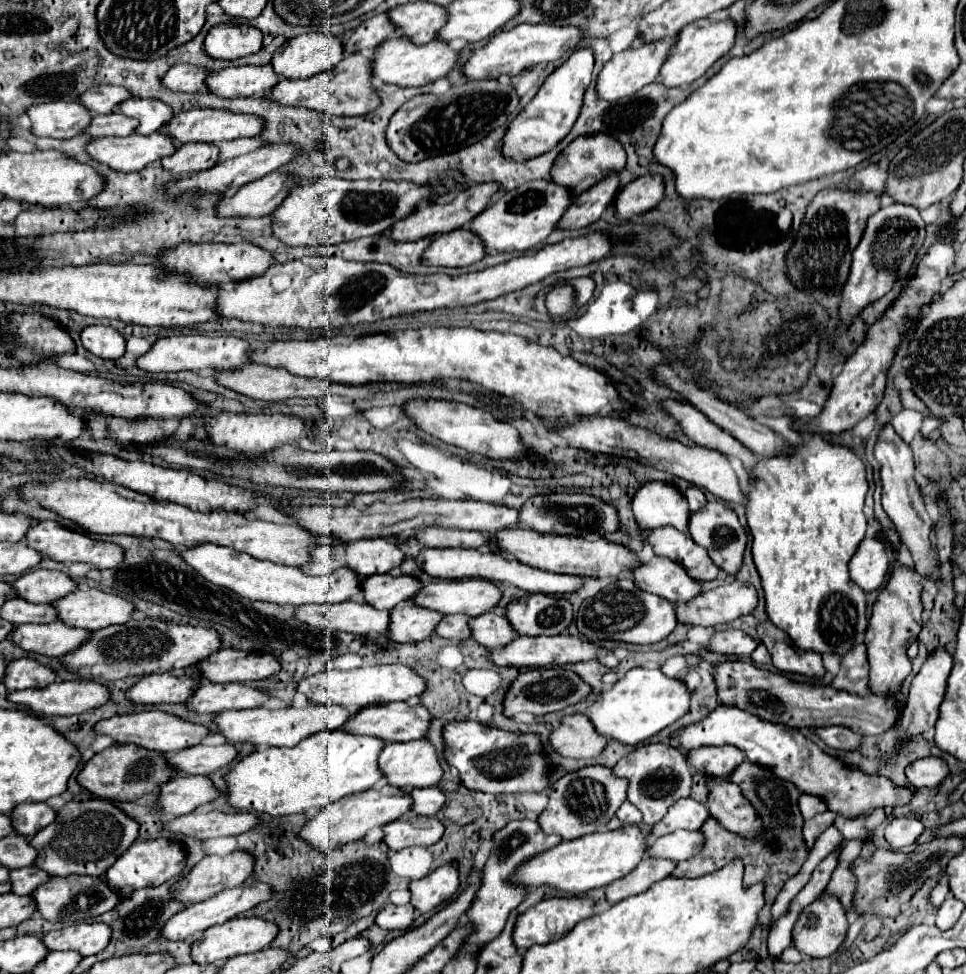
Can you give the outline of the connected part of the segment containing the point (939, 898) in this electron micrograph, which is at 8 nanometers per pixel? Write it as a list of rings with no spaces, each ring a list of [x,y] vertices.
[[[941,876],[941,880],[939,880],[939,884],[933,888],[933,892],[931,892],[931,902],[933,902],[933,906],[939,906],[945,898],[947,898],[947,894],[949,894],[949,886],[947,886],[947,876]]]

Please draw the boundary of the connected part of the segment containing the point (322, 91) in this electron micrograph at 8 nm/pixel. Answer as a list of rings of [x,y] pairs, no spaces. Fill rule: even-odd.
[[[357,52],[357,54],[351,54],[351,56],[343,58],[331,70],[315,74],[311,78],[281,80],[267,98],[277,100],[279,104],[305,106],[305,108],[321,110],[321,112],[333,114],[333,116],[357,116],[357,114],[373,112],[381,104],[381,98],[379,98],[379,94],[377,94],[377,90],[373,88],[371,82],[373,82],[373,78],[371,78],[371,58]]]

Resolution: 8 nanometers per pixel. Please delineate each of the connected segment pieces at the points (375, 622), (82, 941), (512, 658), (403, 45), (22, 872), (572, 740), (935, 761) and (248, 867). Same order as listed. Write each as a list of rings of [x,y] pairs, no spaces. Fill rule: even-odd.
[[[347,600],[341,604],[305,604],[299,606],[295,614],[301,622],[311,626],[363,636],[385,634],[391,622],[389,610],[377,610],[371,604],[357,600]]]
[[[79,922],[65,926],[63,930],[49,932],[43,944],[49,950],[77,950],[83,956],[97,954],[107,948],[111,940],[111,928],[103,922]]]
[[[561,634],[561,636],[519,636],[505,648],[493,648],[489,658],[497,666],[515,666],[515,668],[547,668],[547,666],[563,666],[571,662],[587,662],[587,660],[597,660],[605,654],[607,650],[581,638],[581,636],[571,636],[571,634]]]
[[[399,36],[399,38],[385,40],[377,48],[377,52],[373,56],[373,62],[375,62],[373,64],[373,76],[381,78],[383,82],[399,84],[399,86],[425,86],[425,84],[431,84],[439,78],[445,78],[457,66],[457,60],[459,60],[459,52],[453,50],[439,36],[435,36],[427,44],[415,44],[409,38]]]
[[[27,866],[27,868],[19,868],[19,870],[11,870],[13,892],[21,894],[21,896],[27,896],[27,894],[35,892],[47,880],[49,880],[49,874],[45,870],[39,870],[37,866]]]
[[[569,714],[561,720],[561,726],[553,730],[549,746],[565,758],[595,758],[607,746],[607,738],[591,726],[585,714]]]
[[[929,756],[929,758],[919,758],[913,764],[905,768],[907,780],[911,786],[919,788],[937,788],[947,776],[949,776],[949,766],[945,760]]]
[[[237,850],[227,856],[211,854],[173,886],[173,894],[185,904],[195,904],[221,890],[243,884],[251,876],[253,868],[255,862],[251,862],[251,854],[247,854],[247,850]]]

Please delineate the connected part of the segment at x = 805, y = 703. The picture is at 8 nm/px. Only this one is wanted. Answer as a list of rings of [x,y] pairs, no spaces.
[[[725,660],[713,666],[713,678],[717,684],[717,694],[719,700],[725,706],[735,706],[741,710],[751,712],[757,718],[763,718],[765,722],[773,724],[785,724],[791,728],[819,728],[819,726],[847,726],[849,730],[855,730],[859,736],[877,736],[887,730],[891,730],[901,714],[901,706],[895,698],[885,698],[877,694],[867,694],[867,696],[857,696],[857,694],[847,694],[845,690],[835,690],[833,686],[823,686],[823,684],[813,684],[813,682],[795,682],[787,678],[785,674],[779,672],[769,672],[765,668],[755,666],[753,662],[747,660]]]

